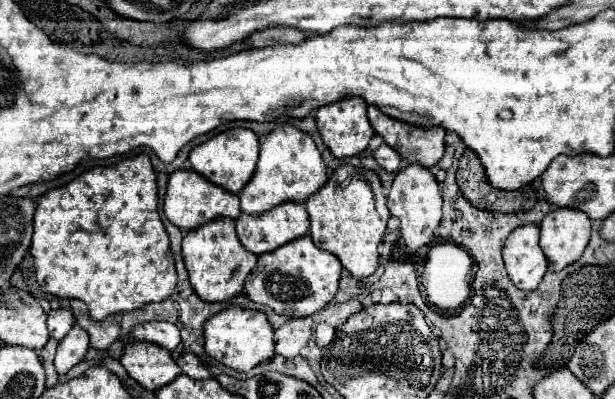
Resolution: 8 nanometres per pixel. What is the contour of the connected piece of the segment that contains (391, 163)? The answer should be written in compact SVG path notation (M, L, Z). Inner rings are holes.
M383 143L383 145L373 153L373 157L377 159L377 163L379 163L385 171L399 171L401 157L397 155L397 151L395 151L393 147L389 147L389 145Z

